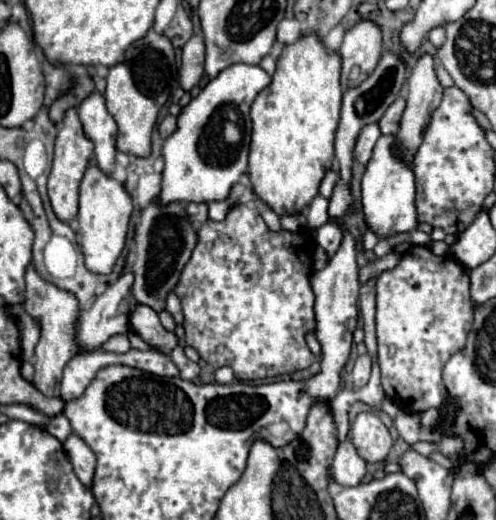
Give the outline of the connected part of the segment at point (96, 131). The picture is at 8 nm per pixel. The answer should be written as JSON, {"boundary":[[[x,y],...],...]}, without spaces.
{"boundary":[[[93,91],[87,95],[77,113],[85,127],[87,137],[95,143],[95,161],[105,173],[113,173],[115,167],[115,137],[117,137],[117,123],[105,109],[105,99],[101,93]]]}

